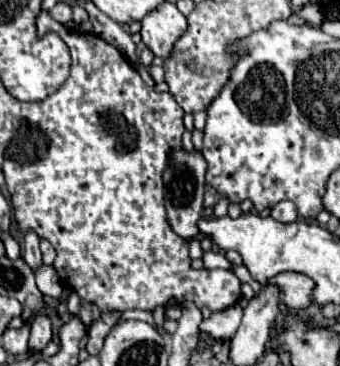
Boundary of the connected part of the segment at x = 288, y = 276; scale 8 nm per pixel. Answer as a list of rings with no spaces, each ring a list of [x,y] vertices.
[[[278,273],[268,279],[266,285],[276,285],[280,289],[280,301],[286,303],[290,309],[306,309],[312,303],[312,289],[314,281],[302,273]]]

